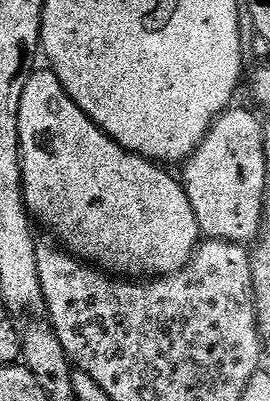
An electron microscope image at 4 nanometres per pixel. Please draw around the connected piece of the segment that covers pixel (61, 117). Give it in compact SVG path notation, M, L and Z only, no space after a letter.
M50 68L33 69L30 80L26 80L26 89L22 92L21 110L18 111L18 136L22 136L22 176L24 177L24 203L28 205L29 215L37 223L40 222L46 229L52 230L51 237L69 254L74 255L82 262L89 263L112 276L123 276L128 280L140 280L145 276L163 276L173 274L181 270L192 259L198 243L201 241L200 225L194 216L194 208L190 208L190 200L186 196L183 185L176 182L167 174L163 165L149 159L131 154L126 148L122 148L106 132L102 132L74 104L74 100L62 88L58 76Z

